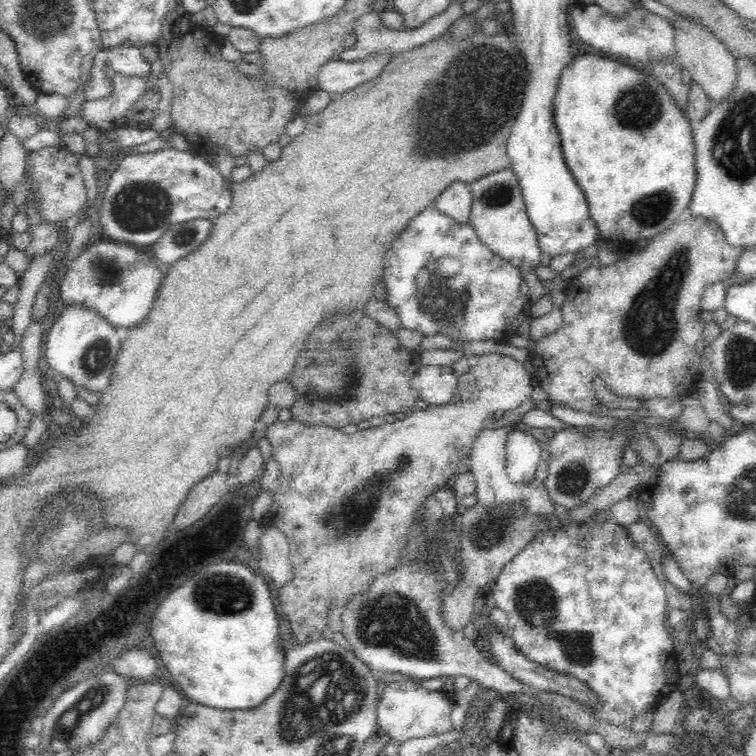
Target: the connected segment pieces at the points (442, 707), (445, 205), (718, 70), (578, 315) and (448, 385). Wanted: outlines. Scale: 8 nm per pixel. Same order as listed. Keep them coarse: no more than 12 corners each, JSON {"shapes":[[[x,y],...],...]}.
{"shapes":[[[386,683],[379,730],[394,742],[449,733],[446,693]],[[452,182],[433,204],[460,223],[469,221],[470,184]],[[674,12],[674,52],[716,103],[735,59],[705,23]],[[686,213],[567,281],[530,352],[554,405],[680,396],[743,253]],[[420,365],[411,387],[429,405],[457,392],[453,366]]]}

